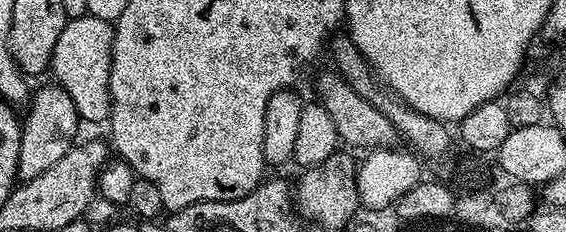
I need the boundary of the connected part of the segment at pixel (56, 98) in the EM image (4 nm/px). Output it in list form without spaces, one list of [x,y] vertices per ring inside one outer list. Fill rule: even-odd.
[[[46,83],[46,87],[41,87],[38,91],[36,88],[32,92],[27,104],[29,112],[23,115],[21,143],[17,154],[17,173],[22,180],[39,177],[39,173],[51,169],[51,165],[57,164],[78,142],[79,120],[71,97],[67,97],[67,93],[56,83]]]

